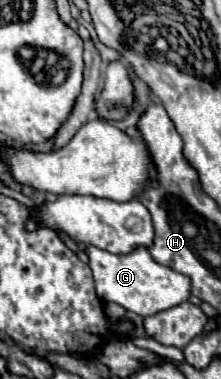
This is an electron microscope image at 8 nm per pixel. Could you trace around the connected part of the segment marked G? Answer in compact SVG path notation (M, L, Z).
M89 246L87 254L89 254L89 268L95 278L97 296L103 302L115 302L115 304L123 306L125 310L131 310L139 316L153 316L161 310L187 302L191 296L189 276L179 274L179 272L171 270L169 266L157 264L151 258L149 250L145 250L145 248L139 248L127 256L117 256L107 250Z

